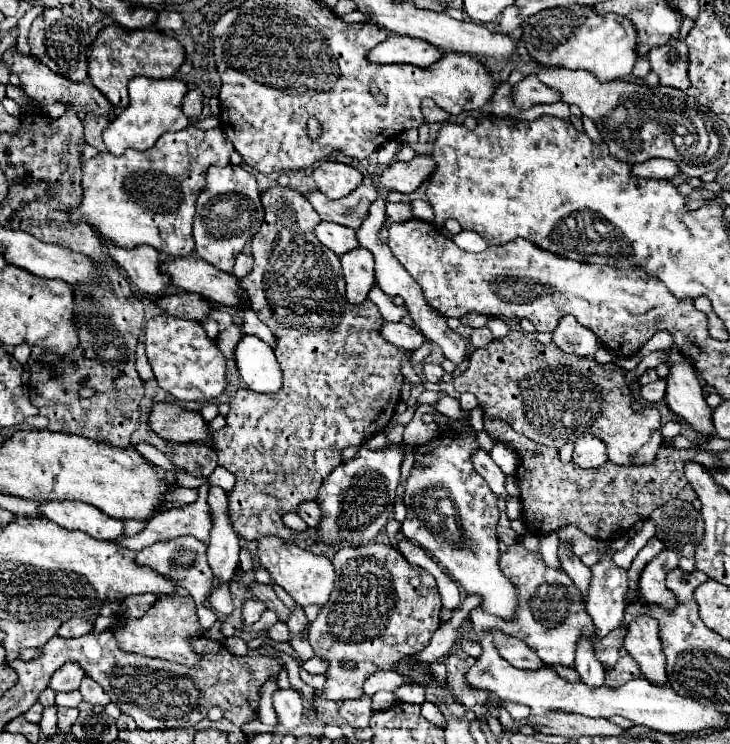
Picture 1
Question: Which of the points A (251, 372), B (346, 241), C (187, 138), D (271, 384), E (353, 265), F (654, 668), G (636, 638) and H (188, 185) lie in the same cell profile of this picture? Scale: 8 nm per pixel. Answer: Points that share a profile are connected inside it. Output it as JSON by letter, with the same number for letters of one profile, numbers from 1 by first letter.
{"A":1,"B":2,"C":3,"D":1,"E":4,"F":5,"G":5,"H":3}

